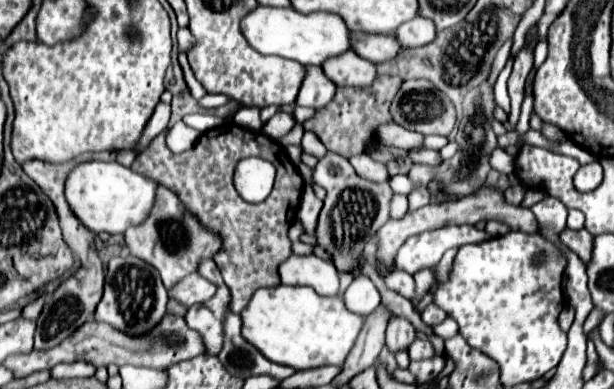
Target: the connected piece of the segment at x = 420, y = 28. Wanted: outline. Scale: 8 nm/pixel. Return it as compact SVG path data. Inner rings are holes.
M414 17L414 21L402 23L396 29L394 37L404 49L408 49L408 47L422 47L422 45L430 43L436 37L436 27L434 27L434 23L430 19Z

